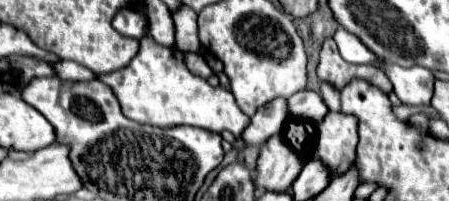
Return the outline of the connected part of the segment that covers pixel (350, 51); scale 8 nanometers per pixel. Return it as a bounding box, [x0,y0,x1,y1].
[333,27,377,65]

